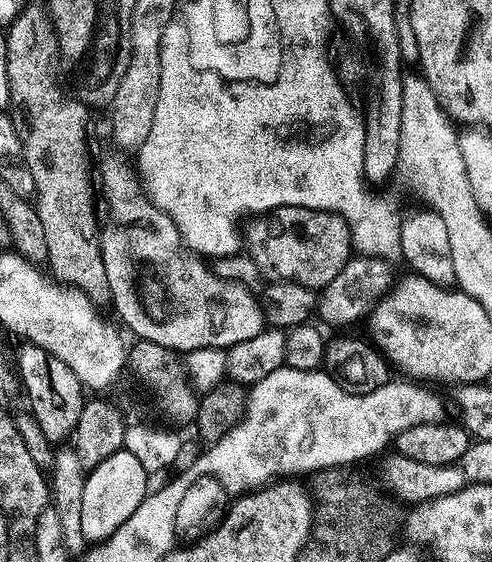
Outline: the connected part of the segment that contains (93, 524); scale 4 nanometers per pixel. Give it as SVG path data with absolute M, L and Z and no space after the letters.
M125 448L113 453L87 473L80 504L80 528L87 543L102 542L132 516L149 491L148 481L150 476Z

